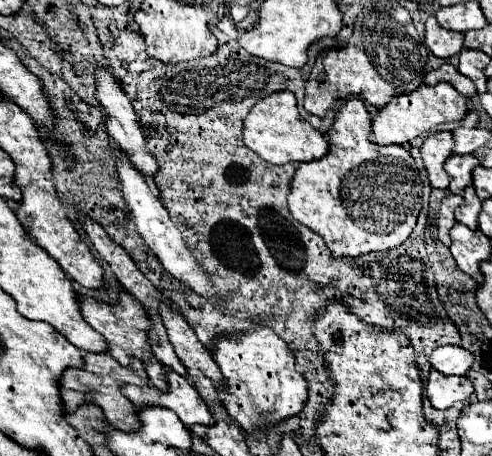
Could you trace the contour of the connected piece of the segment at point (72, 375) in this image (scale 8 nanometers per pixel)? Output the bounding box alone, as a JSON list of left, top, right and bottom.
[60,353,150,433]

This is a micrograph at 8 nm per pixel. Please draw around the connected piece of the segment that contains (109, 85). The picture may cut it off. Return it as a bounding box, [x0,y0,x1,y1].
[96,69,160,179]

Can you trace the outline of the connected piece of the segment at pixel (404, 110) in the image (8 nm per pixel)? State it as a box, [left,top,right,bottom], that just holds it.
[370,83,468,145]

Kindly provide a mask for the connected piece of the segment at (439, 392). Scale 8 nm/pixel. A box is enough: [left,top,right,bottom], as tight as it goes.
[426,369,474,409]

